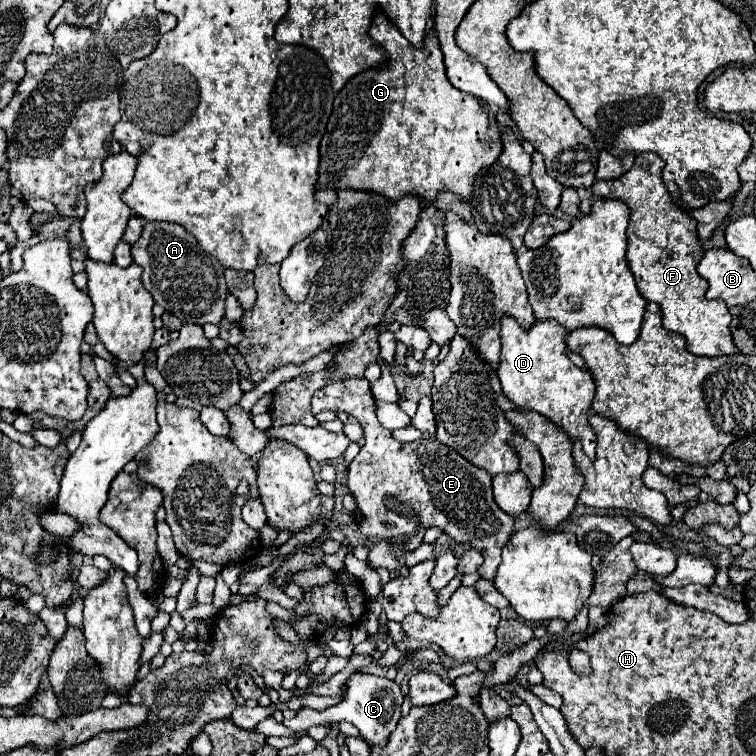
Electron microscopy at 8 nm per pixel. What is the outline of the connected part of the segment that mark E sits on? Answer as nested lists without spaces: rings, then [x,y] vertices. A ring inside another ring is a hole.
[[[349,378],[349,380],[333,382],[333,394],[327,394],[327,386],[317,390],[311,398],[311,410],[349,412],[359,420],[359,424],[365,430],[365,446],[351,460],[349,472],[347,472],[347,486],[355,496],[359,512],[367,516],[367,520],[363,520],[363,532],[361,532],[365,534],[365,538],[373,542],[379,542],[379,540],[401,542],[401,538],[405,538],[407,534],[417,532],[419,526],[439,526],[455,542],[469,542],[473,548],[481,550],[485,562],[479,566],[479,574],[485,580],[493,580],[495,568],[499,566],[499,560],[501,560],[501,548],[513,534],[513,518],[495,504],[493,486],[491,486],[493,476],[487,470],[477,468],[475,464],[469,464],[469,460],[465,460],[461,454],[447,448],[439,440],[433,440],[421,446],[421,454],[415,442],[409,442],[409,444],[397,442],[391,436],[391,432],[379,424],[375,416],[375,402],[371,396],[371,388],[365,378]]]

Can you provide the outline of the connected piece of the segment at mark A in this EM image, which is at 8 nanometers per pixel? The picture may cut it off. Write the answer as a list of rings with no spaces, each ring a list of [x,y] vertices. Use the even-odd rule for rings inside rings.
[[[145,222],[143,226],[143,234],[141,238],[133,244],[133,262],[139,264],[143,268],[143,286],[151,292],[153,300],[163,306],[167,312],[175,314],[183,324],[193,322],[193,324],[219,324],[225,310],[223,310],[223,302],[227,296],[227,284],[225,284],[225,268],[209,254],[205,252],[197,238],[193,234],[189,234],[183,226],[173,224],[173,222]]]

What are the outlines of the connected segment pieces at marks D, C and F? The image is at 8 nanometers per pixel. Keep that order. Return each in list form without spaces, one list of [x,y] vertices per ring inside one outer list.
[[[511,316],[501,318],[501,358],[497,376],[505,396],[521,410],[537,410],[551,422],[567,430],[571,440],[581,438],[587,456],[595,458],[595,432],[587,420],[595,396],[595,380],[585,368],[577,368],[567,358],[565,326],[557,320],[535,320],[531,328],[523,328]]]
[[[355,670],[345,682],[343,700],[337,706],[331,706],[331,708],[322,711],[307,707],[301,708],[295,718],[283,720],[283,726],[299,732],[299,730],[307,730],[311,726],[333,724],[333,722],[347,720],[347,722],[351,722],[353,726],[359,728],[361,738],[367,740],[369,744],[385,744],[387,736],[395,730],[395,726],[401,718],[401,704],[403,704],[403,694],[401,694],[401,688],[395,680]]]
[[[641,152],[629,172],[615,180],[595,180],[591,186],[597,198],[623,200],[629,210],[629,250],[627,262],[635,276],[641,294],[661,306],[663,326],[687,338],[687,350],[699,356],[721,356],[737,352],[729,322],[731,314],[723,300],[707,300],[705,292],[709,282],[699,276],[697,264],[703,256],[703,246],[697,238],[697,222],[667,192],[661,170],[665,162],[655,152]]]

